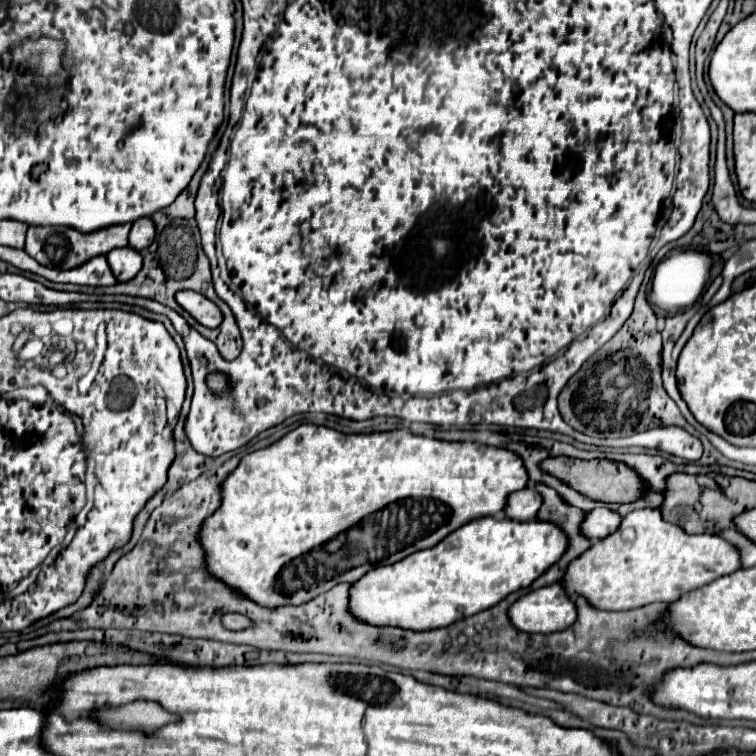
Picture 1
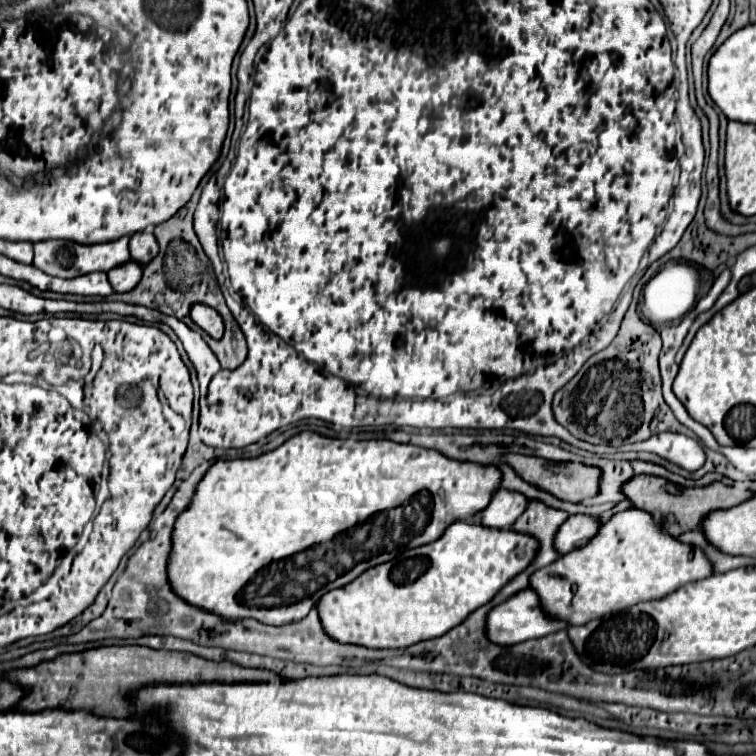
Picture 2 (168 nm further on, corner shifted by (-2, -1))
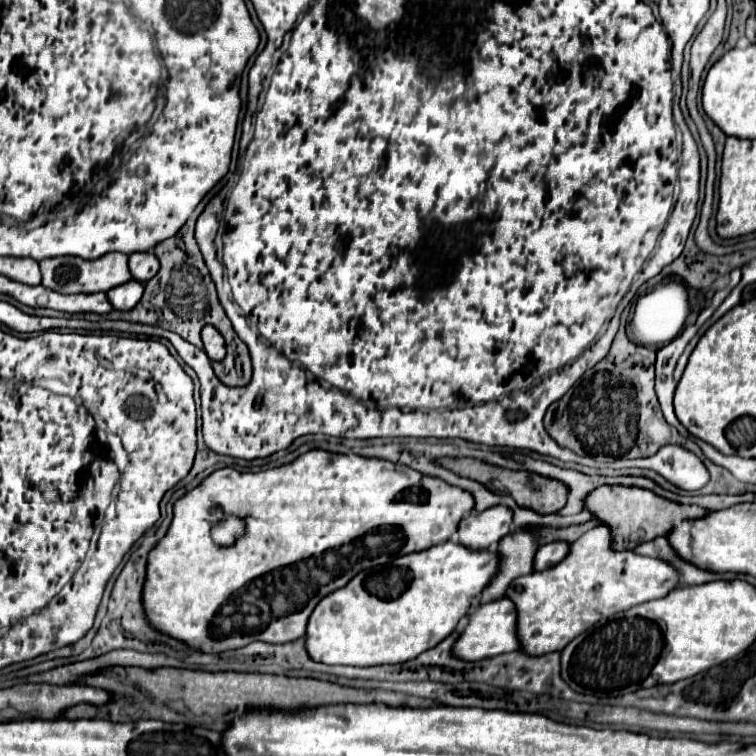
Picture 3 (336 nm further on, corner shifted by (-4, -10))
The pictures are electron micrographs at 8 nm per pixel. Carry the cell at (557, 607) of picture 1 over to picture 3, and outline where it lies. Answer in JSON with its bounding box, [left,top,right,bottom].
[456,599,520,661]

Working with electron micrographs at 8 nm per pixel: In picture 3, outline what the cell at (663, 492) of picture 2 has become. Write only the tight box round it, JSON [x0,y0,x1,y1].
[586,485,708,549]

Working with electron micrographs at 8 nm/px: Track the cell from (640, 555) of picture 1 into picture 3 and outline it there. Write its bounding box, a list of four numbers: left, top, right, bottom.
[508,525,680,655]

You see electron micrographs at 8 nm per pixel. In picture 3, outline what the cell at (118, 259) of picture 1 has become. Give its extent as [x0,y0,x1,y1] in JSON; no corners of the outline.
[106,279,144,311]

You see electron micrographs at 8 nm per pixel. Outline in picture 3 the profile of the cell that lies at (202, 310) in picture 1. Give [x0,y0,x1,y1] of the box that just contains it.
[202,325,226,361]

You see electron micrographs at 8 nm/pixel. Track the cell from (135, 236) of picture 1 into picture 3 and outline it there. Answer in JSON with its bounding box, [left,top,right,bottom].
[130,251,160,283]

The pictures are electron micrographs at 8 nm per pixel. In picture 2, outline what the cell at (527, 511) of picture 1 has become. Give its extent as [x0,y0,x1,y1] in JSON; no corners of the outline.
[474,490,528,528]

